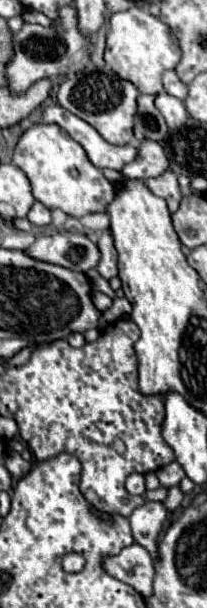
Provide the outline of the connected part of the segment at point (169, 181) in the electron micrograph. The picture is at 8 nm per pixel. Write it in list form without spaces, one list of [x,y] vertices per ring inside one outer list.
[[[169,169],[165,171],[165,175],[147,179],[145,185],[151,189],[151,193],[155,193],[157,197],[163,197],[169,205],[169,211],[177,211],[179,201],[181,201],[181,191],[179,191],[179,183],[177,183],[177,175]]]

